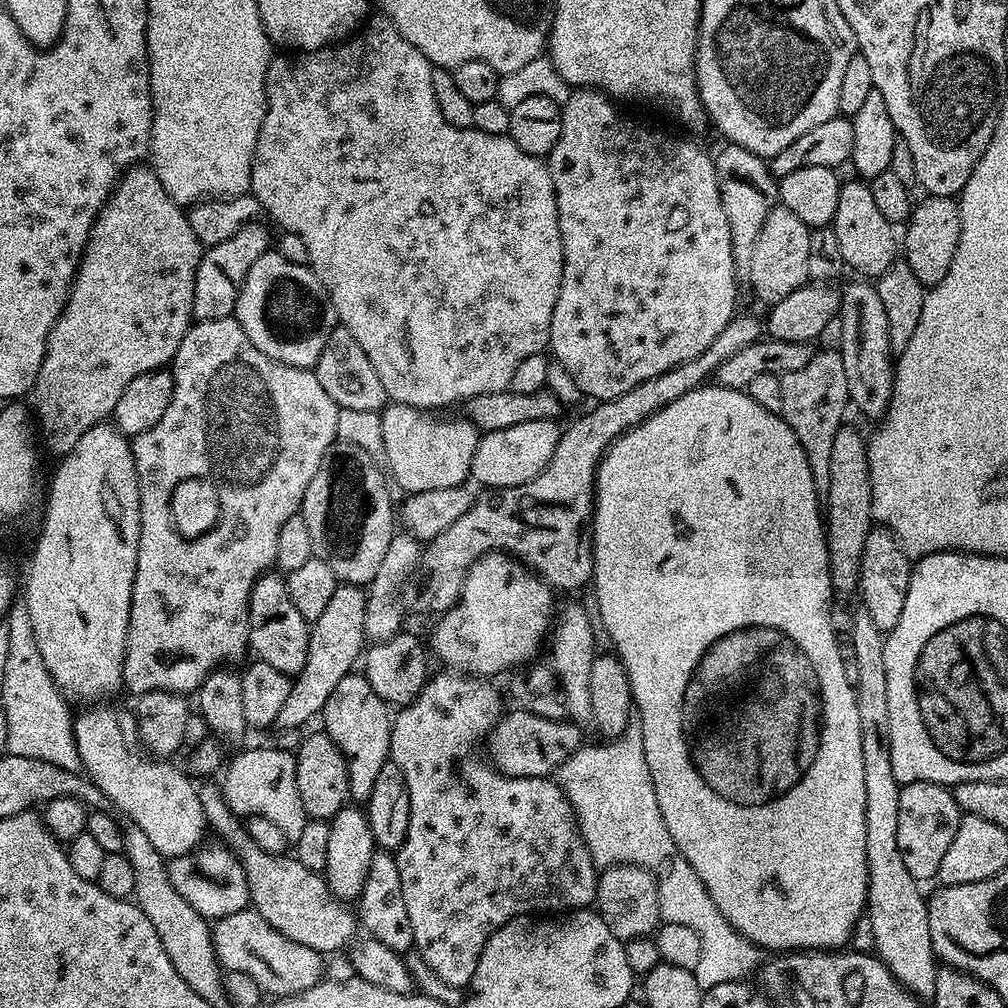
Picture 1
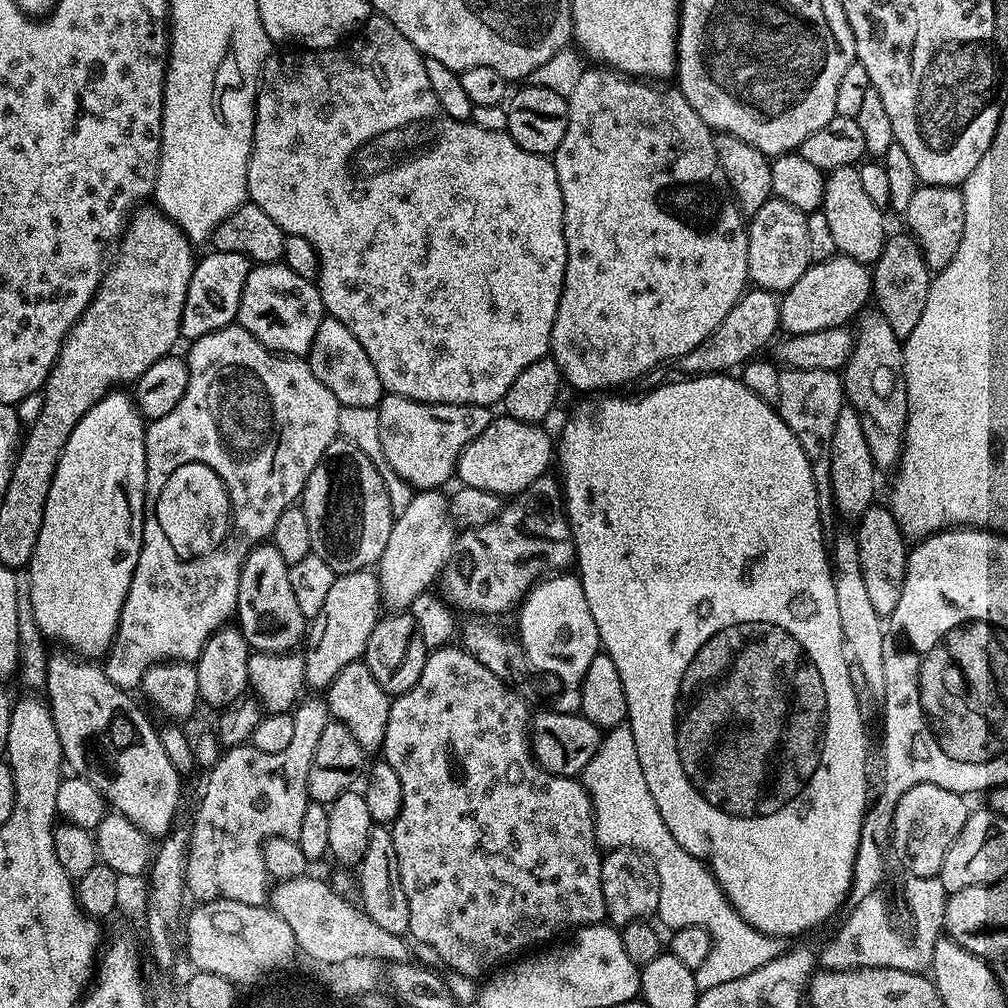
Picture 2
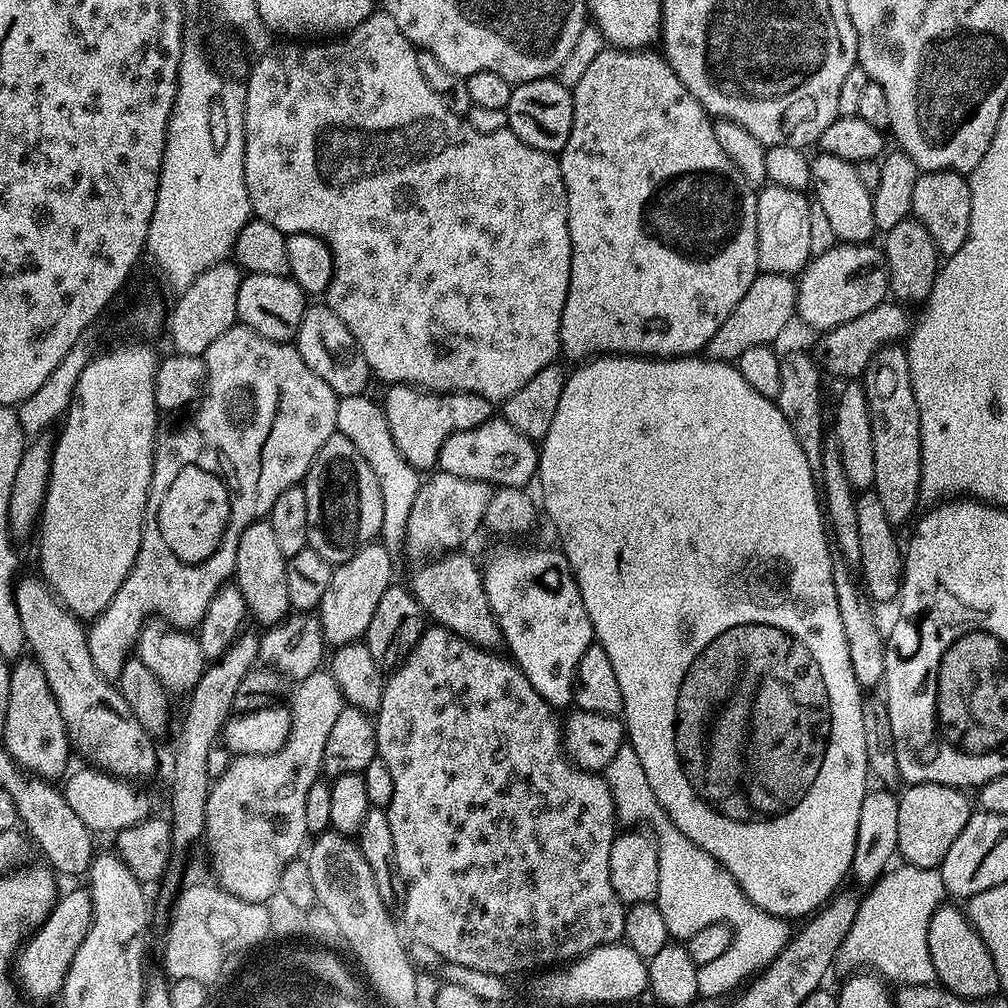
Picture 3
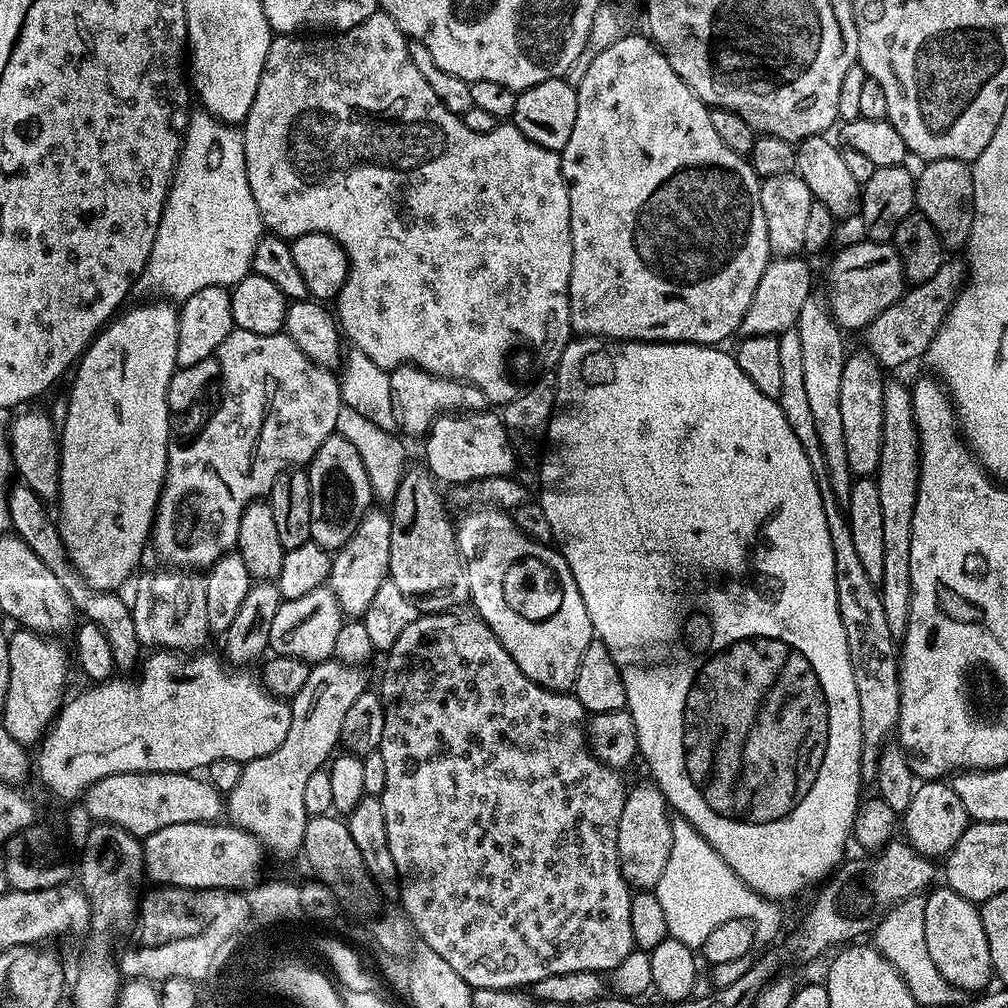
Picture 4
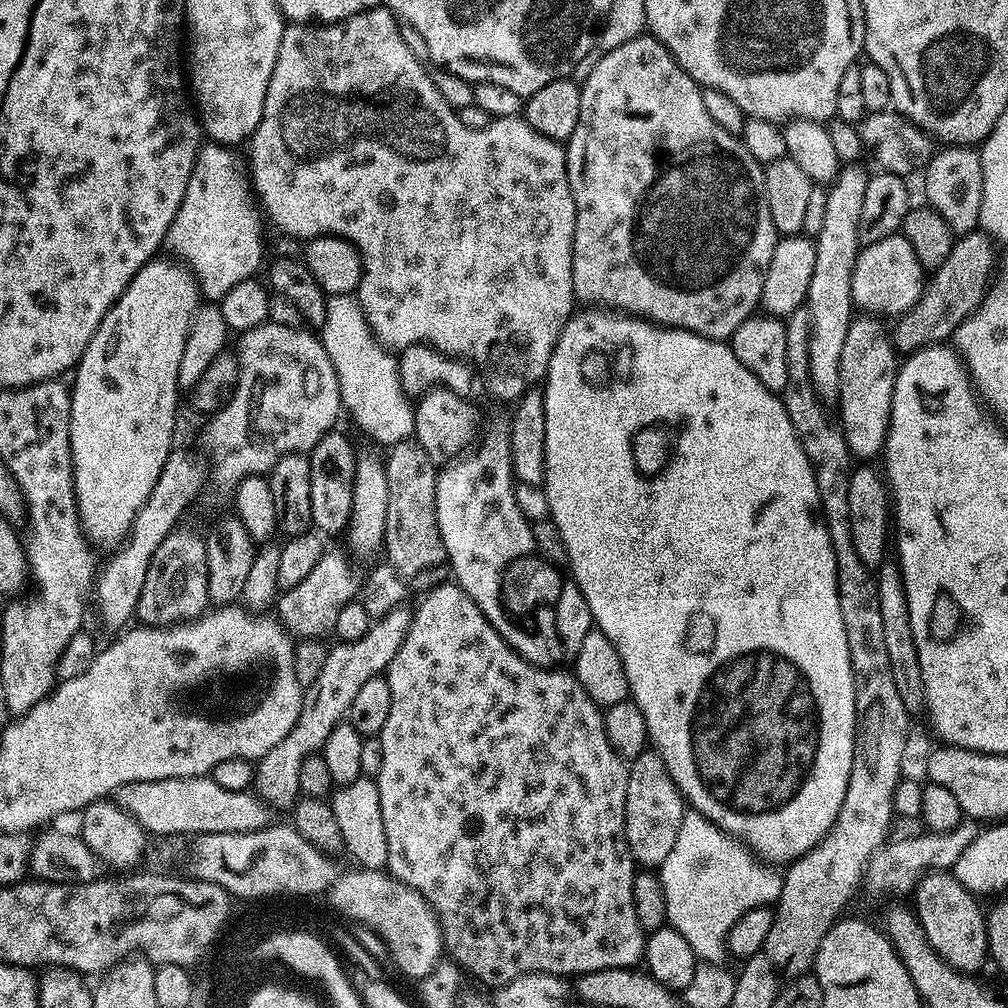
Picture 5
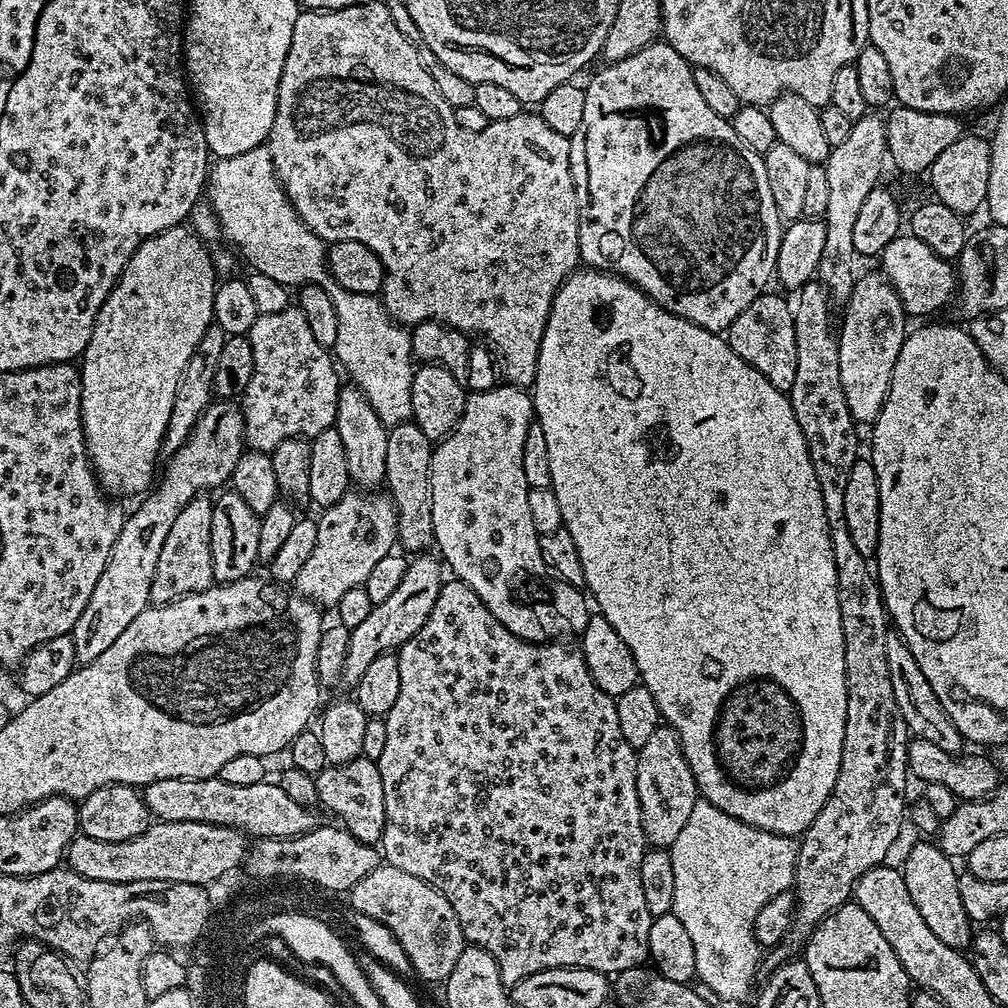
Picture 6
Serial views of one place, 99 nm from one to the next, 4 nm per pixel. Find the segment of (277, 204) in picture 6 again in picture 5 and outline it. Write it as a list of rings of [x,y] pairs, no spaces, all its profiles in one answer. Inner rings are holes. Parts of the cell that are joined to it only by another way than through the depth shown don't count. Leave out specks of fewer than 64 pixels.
[[[355,295],[328,297],[326,322],[319,329],[318,335],[336,371],[343,411],[352,415],[353,422],[376,444],[391,446],[413,439],[416,434],[416,409],[413,401],[402,390],[402,378],[398,372],[399,359],[372,333],[372,328],[366,322],[366,314],[362,314]]]

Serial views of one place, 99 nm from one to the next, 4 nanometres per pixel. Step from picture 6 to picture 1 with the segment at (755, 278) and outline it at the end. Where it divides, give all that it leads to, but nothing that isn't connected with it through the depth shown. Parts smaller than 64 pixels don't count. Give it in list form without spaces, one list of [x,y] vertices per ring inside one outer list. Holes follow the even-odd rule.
[[[582,88],[582,89],[579,89],[579,90],[576,90],[576,91],[573,91],[573,92],[572,92],[572,93],[571,93],[571,95],[569,95],[569,97],[568,97],[568,100],[567,100],[567,101],[566,101],[566,103],[565,103],[565,104],[563,104],[563,105],[562,105],[562,134],[558,134],[558,142],[557,142],[557,143],[556,143],[556,145],[555,145],[555,146],[554,146],[554,150],[553,150],[553,151],[552,151],[552,153],[551,153],[551,154],[549,154],[549,156],[548,156],[548,157],[546,157],[546,163],[547,163],[547,165],[548,165],[548,173],[549,173],[549,174],[550,174],[550,178],[551,178],[551,179],[552,179],[552,181],[553,181],[553,182],[554,182],[554,194],[555,194],[555,195],[556,195],[556,205],[557,205],[557,206],[558,206],[558,230],[559,230],[559,231],[560,231],[560,237],[561,237],[561,238],[562,238],[562,246],[563,246],[563,247],[564,247],[564,265],[563,265],[563,266],[562,266],[562,282],[561,282],[561,283],[560,283],[560,289],[559,289],[559,290],[558,290],[558,302],[554,302],[554,314],[553,314],[553,315],[552,315],[552,321],[551,321],[551,322],[550,322],[550,334],[549,334],[549,335],[548,335],[548,342],[549,342],[549,345],[550,345],[550,352],[551,352],[551,355],[552,355],[552,356],[553,356],[553,357],[554,357],[554,360],[555,360],[555,356],[554,356],[554,355],[556,355],[556,360],[557,360],[557,362],[558,362],[558,363],[560,363],[560,364],[561,364],[561,366],[562,366],[562,367],[564,367],[564,368],[565,368],[565,370],[566,370],[566,371],[568,371],[568,376],[569,376],[569,378],[570,378],[570,379],[572,379],[572,380],[573,380],[573,382],[574,382],[574,383],[576,383],[576,384],[577,384],[577,386],[578,386],[578,387],[580,387],[580,388],[581,388],[581,390],[582,390],[582,391],[584,391],[584,392],[585,392],[585,394],[586,394],[586,395],[588,395],[588,396],[593,396],[593,398],[594,398],[594,399],[593,399],[593,401],[596,401],[596,402],[603,402],[603,401],[605,401],[605,400],[613,400],[613,399],[614,399],[614,398],[618,398],[618,397],[619,397],[619,396],[621,396],[621,395],[622,395],[622,394],[626,394],[626,393],[627,393],[627,392],[629,392],[629,391],[630,391],[630,390],[631,390],[631,389],[632,389],[632,388],[636,388],[636,387],[637,387],[637,386],[639,386],[639,384],[641,384],[641,383],[642,383],[642,382],[646,382],[646,378],[654,378],[654,377],[655,377],[655,376],[660,376],[660,375],[661,375],[661,374],[663,374],[663,372],[665,372],[665,371],[666,371],[666,370],[670,370],[670,369],[671,369],[671,368],[673,368],[673,367],[674,367],[674,366],[678,366],[678,365],[679,365],[679,364],[681,364],[681,363],[682,363],[682,362],[686,362],[686,361],[687,361],[687,360],[689,360],[689,359],[690,359],[690,358],[694,358],[694,354],[702,354],[702,350],[706,350],[706,346],[710,346],[710,342],[714,342],[714,338],[718,338],[718,334],[722,334],[722,330],[726,330],[726,326],[727,326],[727,325],[728,325],[728,324],[729,324],[729,322],[731,322],[731,320],[732,320],[732,318],[733,318],[733,315],[734,315],[734,313],[735,313],[735,312],[736,312],[736,311],[737,311],[737,308],[736,308],[736,287],[738,287],[738,281],[737,281],[737,279],[736,279],[736,267],[735,267],[735,266],[734,266],[734,258],[733,258],[733,257],[732,257],[732,243],[731,243],[731,242],[730,242],[730,226],[729,226],[729,225],[728,225],[728,223],[727,223],[727,222],[726,222],[726,210],[722,210],[722,194],[718,194],[718,178],[717,178],[717,177],[716,177],[716,165],[715,165],[715,163],[714,163],[714,160],[713,160],[713,157],[712,157],[712,156],[711,156],[711,155],[710,155],[710,152],[709,152],[709,156],[708,156],[708,152],[707,152],[707,150],[706,150],[706,149],[704,149],[704,148],[703,148],[703,146],[702,146],[702,145],[700,145],[700,144],[695,144],[695,142],[694,142],[694,141],[692,141],[692,140],[687,140],[687,138],[686,138],[686,137],[684,137],[684,136],[671,136],[671,134],[670,134],[670,133],[668,133],[668,132],[659,132],[659,130],[658,130],[658,129],[656,129],[656,128],[647,128],[647,126],[646,126],[646,125],[644,125],[644,124],[635,124],[635,122],[634,122],[634,121],[632,121],[632,120],[627,120],[627,118],[626,118],[626,117],[624,117],[624,116],[623,116],[623,114],[622,114],[622,113],[620,113],[620,112],[619,112],[619,110],[618,110],[618,109],[616,109],[616,108],[615,108],[615,106],[616,106],[616,107],[617,107],[617,105],[616,105],[616,104],[615,104],[615,103],[613,103],[613,101],[612,101],[612,100],[611,100],[611,99],[609,99],[609,97],[607,97],[607,96],[605,96],[605,95],[604,95],[604,93],[603,93],[603,92],[597,92],[597,91],[595,91],[595,90],[593,90],[593,89],[591,89],[591,88]]]

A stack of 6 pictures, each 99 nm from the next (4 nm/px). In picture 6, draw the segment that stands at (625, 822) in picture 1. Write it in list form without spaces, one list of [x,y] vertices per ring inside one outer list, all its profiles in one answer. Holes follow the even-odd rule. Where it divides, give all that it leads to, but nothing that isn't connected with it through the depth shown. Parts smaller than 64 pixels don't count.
[[[697,799],[696,809],[690,814],[690,822],[686,822],[686,827],[682,829],[682,834],[672,844],[670,849],[672,861],[674,862],[674,902],[672,903],[672,913],[686,926],[686,931],[690,933],[690,942],[694,942],[694,962],[696,963],[696,980],[706,985],[712,992],[713,997],[721,996],[724,1000],[744,1000],[748,996],[748,991],[752,988],[752,979],[756,976],[756,971],[762,968],[762,949],[760,943],[754,938],[754,924],[758,918],[758,910],[774,898],[774,894],[782,894],[793,887],[796,878],[794,867],[794,840],[793,837],[783,836],[777,832],[767,832],[761,828],[750,826],[730,814],[726,810],[718,810],[709,800]]]

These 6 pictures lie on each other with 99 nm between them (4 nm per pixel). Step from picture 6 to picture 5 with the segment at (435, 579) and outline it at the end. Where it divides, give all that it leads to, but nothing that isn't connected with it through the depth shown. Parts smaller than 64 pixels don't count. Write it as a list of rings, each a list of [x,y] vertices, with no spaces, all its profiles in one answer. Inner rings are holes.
[[[401,606],[390,610],[390,614],[377,619],[362,638],[336,642],[329,647],[322,674],[318,674],[316,681],[304,693],[304,705],[300,708],[294,730],[290,730],[274,750],[261,756],[255,765],[255,791],[273,809],[288,810],[295,805],[301,795],[298,773],[302,771],[302,762],[323,749],[326,738],[330,738],[330,730],[347,717],[358,689],[370,682],[370,678],[387,673],[393,667],[398,650],[409,643],[412,616],[406,609]]]

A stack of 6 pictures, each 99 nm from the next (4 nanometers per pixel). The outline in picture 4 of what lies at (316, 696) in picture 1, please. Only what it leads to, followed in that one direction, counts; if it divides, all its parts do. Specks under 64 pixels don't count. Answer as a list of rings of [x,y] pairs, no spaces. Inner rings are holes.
[[[369,510],[358,522],[358,530],[350,534],[350,538],[341,548],[335,549],[332,556],[332,575],[330,587],[340,603],[341,613],[348,618],[363,617],[370,606],[378,586],[388,579],[390,566],[390,522],[391,515],[387,511]]]

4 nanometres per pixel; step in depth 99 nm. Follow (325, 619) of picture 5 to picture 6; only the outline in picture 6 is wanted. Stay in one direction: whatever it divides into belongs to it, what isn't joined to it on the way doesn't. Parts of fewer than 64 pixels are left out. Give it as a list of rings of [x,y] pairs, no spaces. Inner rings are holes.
[[[350,490],[319,515],[318,546],[314,546],[310,559],[302,565],[294,588],[317,606],[334,606],[346,590],[361,587],[374,565],[386,558],[390,546],[397,543],[398,509],[392,497],[383,491]]]

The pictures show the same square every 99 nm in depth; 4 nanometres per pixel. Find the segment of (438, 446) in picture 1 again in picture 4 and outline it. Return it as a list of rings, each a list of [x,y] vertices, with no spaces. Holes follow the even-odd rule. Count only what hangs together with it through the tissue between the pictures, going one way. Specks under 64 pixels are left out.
[[[400,364],[388,372],[390,378],[390,398],[394,398],[394,414],[401,429],[405,428],[412,436],[423,437],[434,421],[445,414],[459,414],[462,412],[482,412],[489,407],[486,394],[478,390],[478,386],[467,384],[465,380],[455,380],[427,372],[417,364]]]

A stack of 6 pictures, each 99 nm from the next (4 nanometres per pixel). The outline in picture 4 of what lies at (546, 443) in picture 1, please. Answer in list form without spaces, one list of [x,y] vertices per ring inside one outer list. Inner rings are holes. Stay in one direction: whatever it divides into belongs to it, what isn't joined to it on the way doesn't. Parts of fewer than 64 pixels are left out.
[[[496,410],[462,412],[439,416],[423,437],[424,460],[427,471],[441,485],[468,484],[489,480],[492,476],[512,476],[518,453],[508,436],[501,413]]]

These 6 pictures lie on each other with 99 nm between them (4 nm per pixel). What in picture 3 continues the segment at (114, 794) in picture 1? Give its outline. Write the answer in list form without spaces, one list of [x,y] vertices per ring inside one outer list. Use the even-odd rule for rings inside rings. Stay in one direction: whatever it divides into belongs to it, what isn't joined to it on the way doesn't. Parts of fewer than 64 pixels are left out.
[[[21,575],[14,585],[14,593],[27,651],[31,659],[40,663],[46,682],[50,682],[71,747],[89,756],[95,767],[111,776],[133,782],[146,779],[156,768],[153,737],[131,713],[117,685],[94,670],[85,625],[39,575]]]

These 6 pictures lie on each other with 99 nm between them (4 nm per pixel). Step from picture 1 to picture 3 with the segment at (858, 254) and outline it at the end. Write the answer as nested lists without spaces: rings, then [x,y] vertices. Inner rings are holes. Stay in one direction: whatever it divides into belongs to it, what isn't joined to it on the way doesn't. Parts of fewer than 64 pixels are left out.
[[[825,152],[813,155],[811,161],[810,192],[814,197],[814,202],[822,206],[822,211],[825,212],[826,219],[830,221],[837,241],[846,244],[869,243],[873,239],[872,235],[877,235],[878,232],[874,222],[872,192],[866,190],[866,185],[858,179],[856,165],[842,158],[834,158],[834,154]]]

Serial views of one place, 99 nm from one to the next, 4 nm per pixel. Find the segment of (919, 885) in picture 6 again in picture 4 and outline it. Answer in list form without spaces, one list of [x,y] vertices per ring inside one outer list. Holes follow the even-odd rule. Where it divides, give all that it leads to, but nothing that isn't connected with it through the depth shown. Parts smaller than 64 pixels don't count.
[[[935,888],[924,896],[926,945],[931,959],[952,986],[961,988],[966,994],[983,993],[991,985],[988,983],[993,983],[994,973],[990,942],[986,942],[986,930],[982,930],[980,909],[973,901],[962,898],[962,894],[953,888]]]

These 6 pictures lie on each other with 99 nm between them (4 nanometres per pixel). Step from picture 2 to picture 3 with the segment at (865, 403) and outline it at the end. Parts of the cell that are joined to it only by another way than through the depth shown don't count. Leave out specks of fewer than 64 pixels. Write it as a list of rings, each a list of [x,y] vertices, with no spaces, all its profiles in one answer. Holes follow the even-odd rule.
[[[899,343],[888,344],[878,350],[866,366],[862,377],[862,387],[870,410],[870,430],[874,442],[874,482],[872,488],[876,496],[882,498],[882,507],[886,509],[886,518],[893,526],[901,526],[913,519],[912,511],[920,498],[920,407],[914,398],[912,375],[908,365],[908,353]]]

